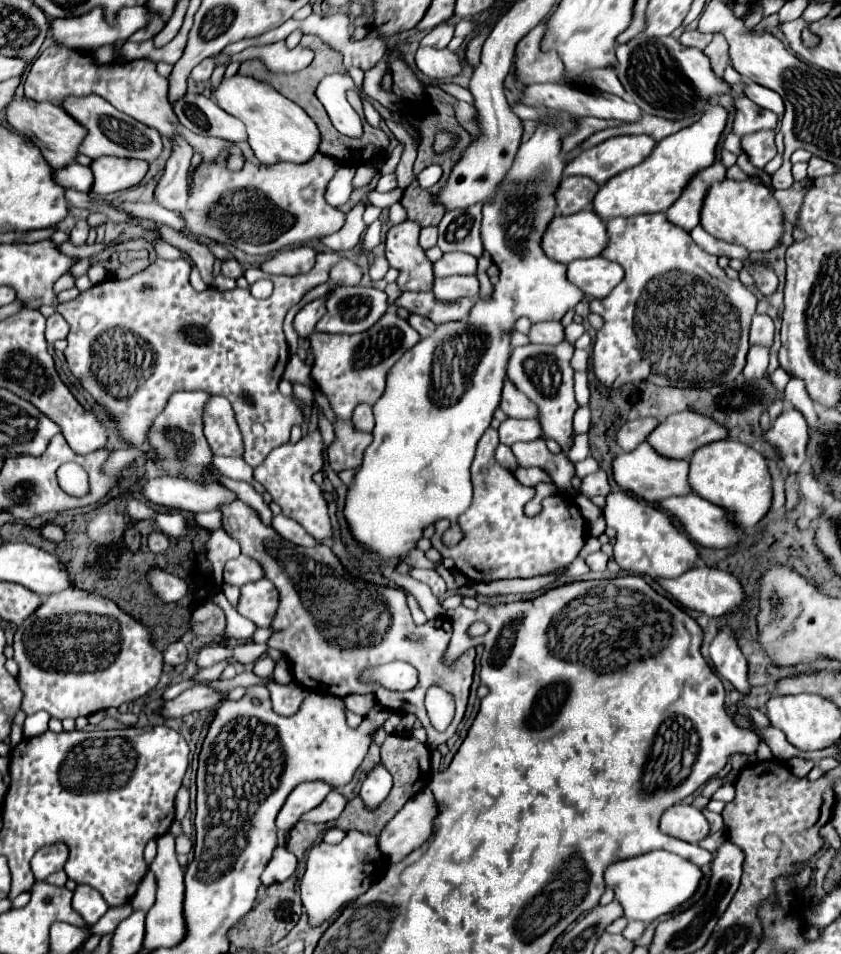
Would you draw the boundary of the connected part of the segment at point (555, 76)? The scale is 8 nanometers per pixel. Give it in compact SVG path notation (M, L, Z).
M541 22L537 28L533 28L516 47L515 74L525 86L537 84L537 82L557 84L563 78L563 66L561 66L561 60L557 58L557 54L541 52L541 48L539 48L543 30L545 30L545 22Z

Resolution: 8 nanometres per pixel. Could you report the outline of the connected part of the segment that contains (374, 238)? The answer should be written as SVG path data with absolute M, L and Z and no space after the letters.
M381 218L375 220L375 222L367 228L367 234L365 234L365 246L363 246L361 252L371 252L371 250L381 242L379 230L381 230Z

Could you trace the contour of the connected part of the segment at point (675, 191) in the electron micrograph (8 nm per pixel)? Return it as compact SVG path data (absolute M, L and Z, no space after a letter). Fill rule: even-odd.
M717 104L711 106L695 124L661 140L657 144L657 150L653 150L653 154L641 166L625 170L601 186L597 198L593 200L593 210L597 212L597 216L609 220L615 216L665 212L681 196L691 178L715 162L715 150L725 126L727 110Z

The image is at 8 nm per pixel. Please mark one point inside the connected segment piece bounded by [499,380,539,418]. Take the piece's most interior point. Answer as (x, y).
(514, 404)

